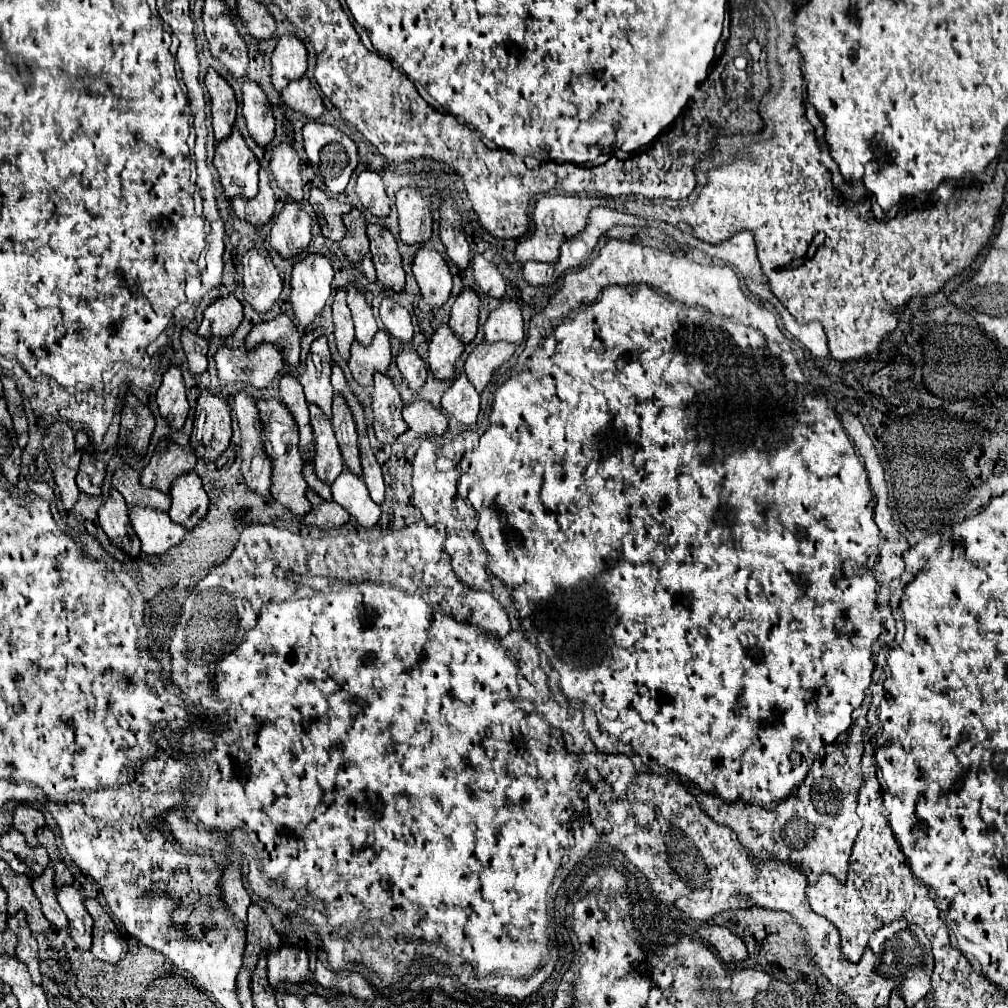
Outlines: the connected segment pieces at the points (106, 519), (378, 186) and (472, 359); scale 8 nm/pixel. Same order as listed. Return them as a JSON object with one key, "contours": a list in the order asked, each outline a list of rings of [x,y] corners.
{"contours":[[[[112,489],[108,501],[98,511],[98,519],[100,519],[100,527],[110,537],[110,543],[114,547],[122,549],[130,557],[138,557],[140,541],[138,541],[138,537],[132,531],[132,525],[130,525],[130,519],[128,519],[126,501],[116,489]]],[[[362,171],[356,181],[356,195],[362,201],[362,205],[374,215],[374,217],[388,217],[390,213],[390,199],[386,195],[384,183],[378,173],[374,171]]],[[[482,341],[480,345],[474,347],[474,351],[466,359],[464,371],[468,375],[468,381],[478,389],[478,393],[482,393],[482,389],[492,379],[494,371],[502,363],[506,363],[514,355],[514,351],[516,351],[516,345],[506,341],[498,341],[498,343]]]]}

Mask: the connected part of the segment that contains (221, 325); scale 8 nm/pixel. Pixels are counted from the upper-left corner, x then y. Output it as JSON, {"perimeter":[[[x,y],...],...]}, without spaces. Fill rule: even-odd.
{"perimeter":[[[228,295],[228,297],[214,301],[204,311],[204,321],[198,333],[202,337],[206,337],[206,333],[214,337],[228,337],[238,329],[242,319],[244,319],[242,303],[234,295]]]}

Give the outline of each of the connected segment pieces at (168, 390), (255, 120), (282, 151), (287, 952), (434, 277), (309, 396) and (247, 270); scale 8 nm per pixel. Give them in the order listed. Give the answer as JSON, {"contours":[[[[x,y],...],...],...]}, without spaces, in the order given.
{"contours":[[[[172,365],[162,379],[162,385],[156,393],[156,403],[158,403],[158,411],[160,415],[166,419],[166,423],[180,431],[186,415],[188,415],[188,401],[184,395],[184,381],[182,381],[182,371]]],[[[246,79],[242,93],[244,93],[242,113],[244,113],[244,119],[246,119],[246,129],[260,147],[268,147],[274,139],[272,105],[268,103],[260,85],[256,85],[254,81]]],[[[282,143],[270,151],[272,151],[270,171],[278,189],[282,189],[296,203],[302,203],[302,179],[300,179],[302,165],[296,149],[288,143]]],[[[280,947],[280,951],[268,953],[268,981],[272,987],[306,983],[308,973],[308,953],[304,949]]],[[[420,249],[412,267],[416,281],[420,285],[420,295],[430,307],[442,307],[452,289],[452,275],[444,257],[430,249]]],[[[322,335],[310,347],[306,371],[300,377],[300,383],[304,387],[306,401],[318,405],[328,419],[332,417],[332,399],[334,399],[334,389],[330,385],[330,371],[332,371],[332,357],[326,337]]],[[[248,251],[242,259],[244,265],[244,299],[254,307],[256,313],[268,313],[280,297],[282,279],[268,251]]]]}

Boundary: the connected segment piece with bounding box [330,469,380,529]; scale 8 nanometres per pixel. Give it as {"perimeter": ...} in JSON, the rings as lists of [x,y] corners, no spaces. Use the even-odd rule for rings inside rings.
{"perimeter":[[[344,469],[330,489],[332,489],[332,499],[338,505],[342,505],[362,527],[370,529],[378,523],[380,507],[370,499],[362,477]]]}

